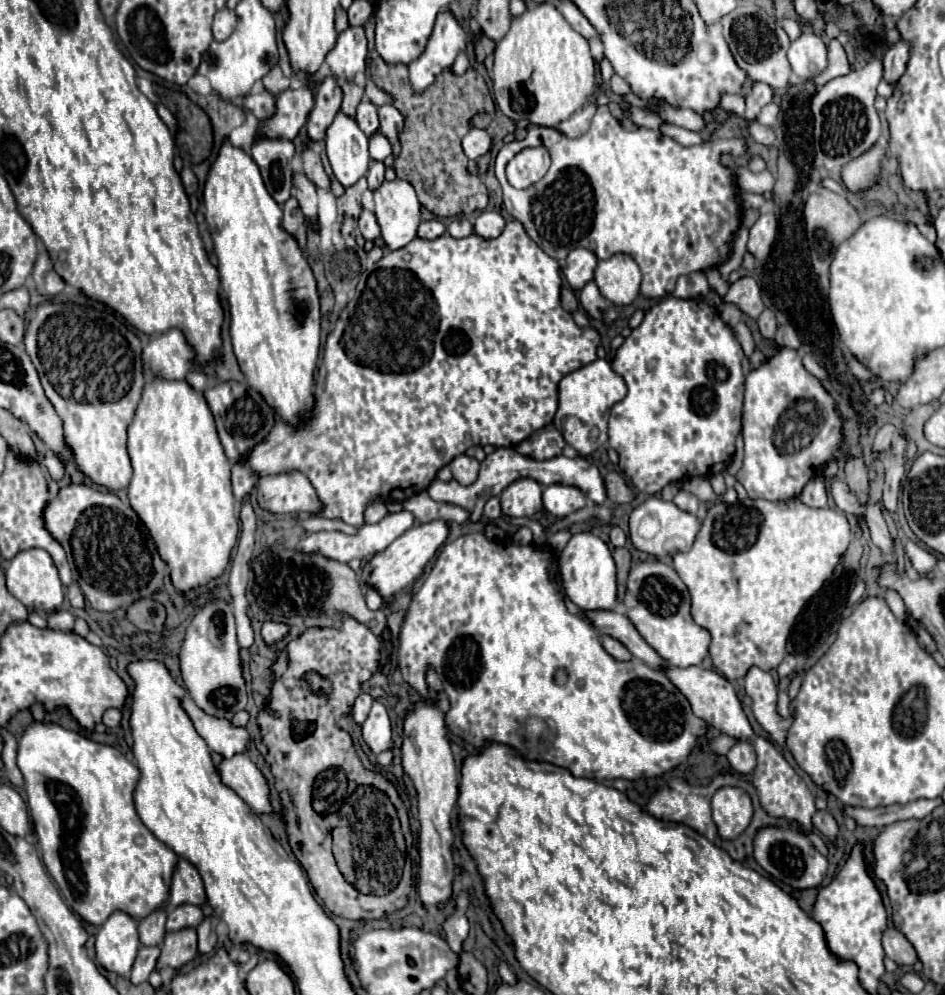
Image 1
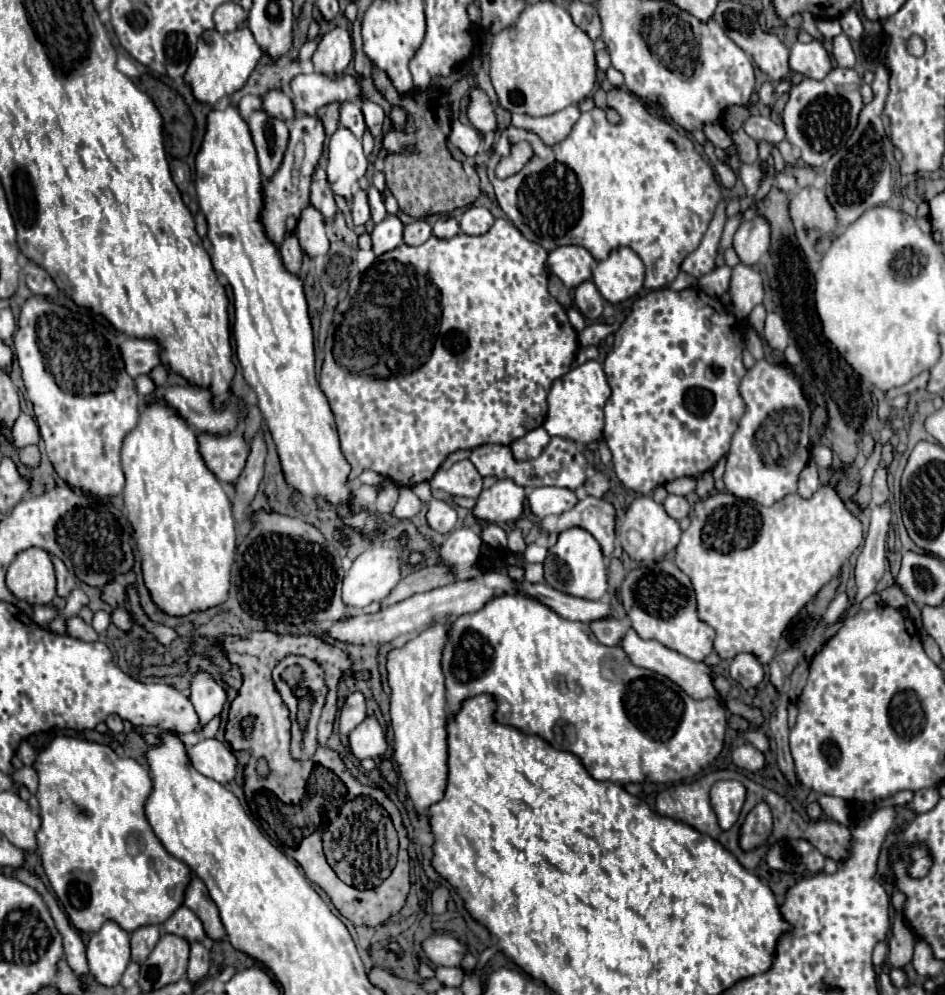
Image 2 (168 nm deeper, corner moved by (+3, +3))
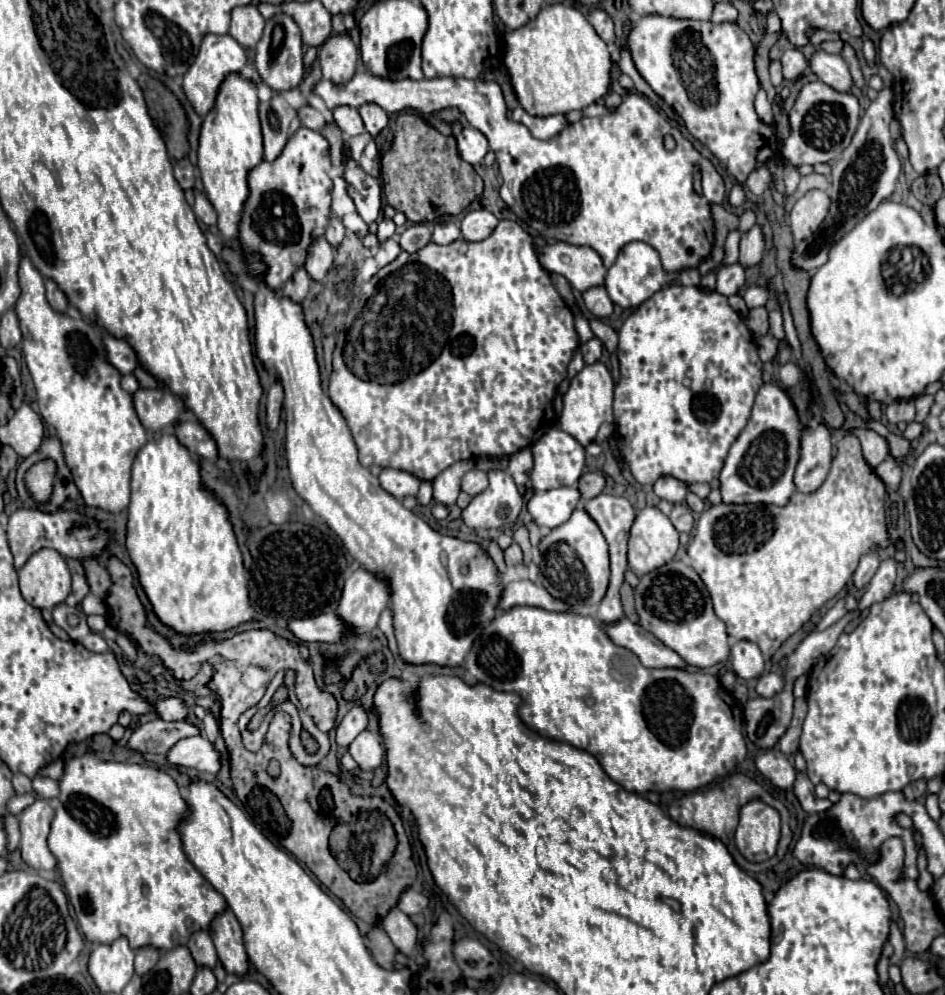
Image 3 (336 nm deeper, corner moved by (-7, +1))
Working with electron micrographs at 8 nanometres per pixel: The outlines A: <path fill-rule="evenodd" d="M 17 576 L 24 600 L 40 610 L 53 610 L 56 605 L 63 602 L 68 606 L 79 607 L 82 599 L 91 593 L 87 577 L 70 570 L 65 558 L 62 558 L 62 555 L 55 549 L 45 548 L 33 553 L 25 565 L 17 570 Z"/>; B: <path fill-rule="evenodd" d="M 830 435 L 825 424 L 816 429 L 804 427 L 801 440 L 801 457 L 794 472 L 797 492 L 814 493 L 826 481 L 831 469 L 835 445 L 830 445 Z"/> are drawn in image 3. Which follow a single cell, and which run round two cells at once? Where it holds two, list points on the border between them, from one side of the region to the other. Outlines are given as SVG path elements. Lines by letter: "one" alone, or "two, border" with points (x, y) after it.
A: two, border (71, 570), (70, 590), (65, 601)
B: one

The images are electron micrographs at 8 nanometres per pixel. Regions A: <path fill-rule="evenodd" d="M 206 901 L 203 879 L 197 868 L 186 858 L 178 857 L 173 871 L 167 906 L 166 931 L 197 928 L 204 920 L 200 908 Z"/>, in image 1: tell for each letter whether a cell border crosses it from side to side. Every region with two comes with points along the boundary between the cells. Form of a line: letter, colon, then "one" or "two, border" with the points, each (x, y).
A: two, border (200, 906), (190, 902), (183, 902), (172, 908), (167, 908)

